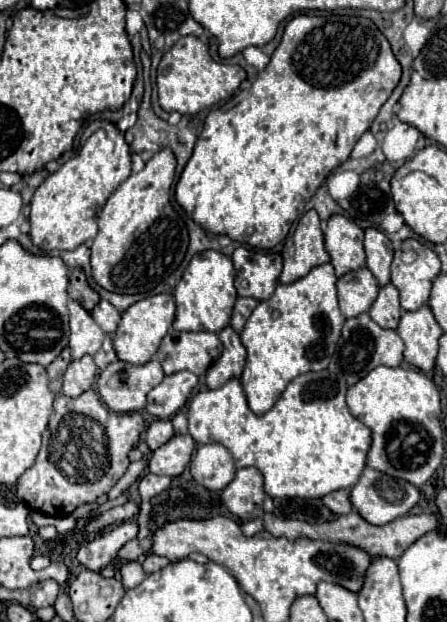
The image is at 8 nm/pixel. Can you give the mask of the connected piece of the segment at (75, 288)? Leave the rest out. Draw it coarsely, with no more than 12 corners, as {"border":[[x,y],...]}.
{"border":[[82,267],[70,271],[68,293],[86,311],[100,295],[88,285]]}

